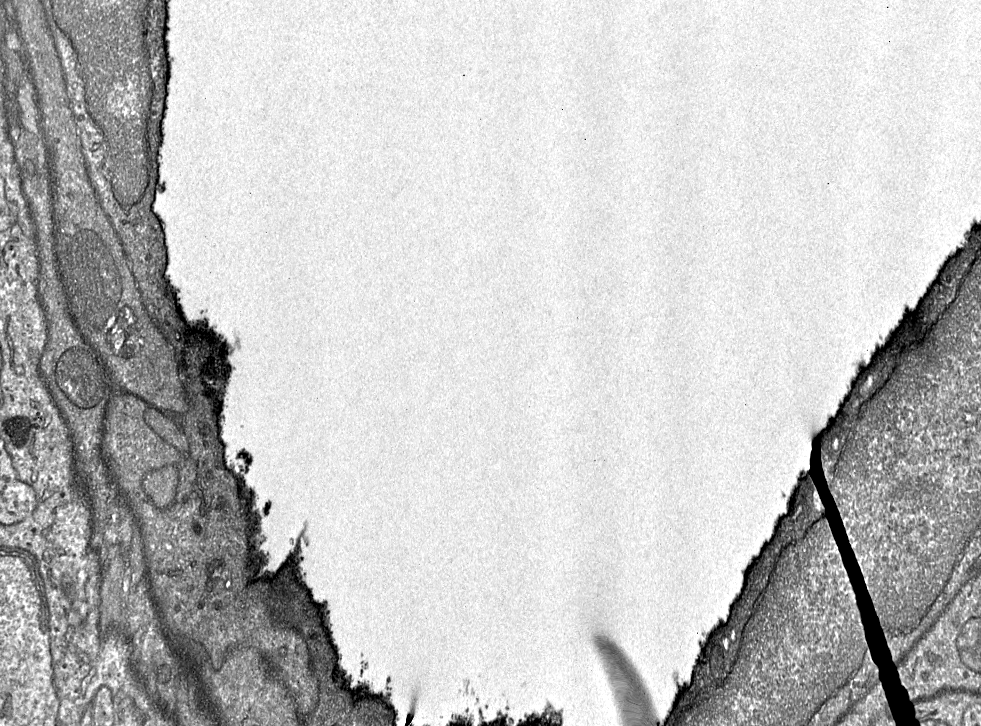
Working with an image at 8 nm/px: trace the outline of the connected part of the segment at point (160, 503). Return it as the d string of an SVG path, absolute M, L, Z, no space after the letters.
M165 466L149 472L142 481L142 488L149 501L158 509L168 508L174 501L178 484L178 472L173 466Z

